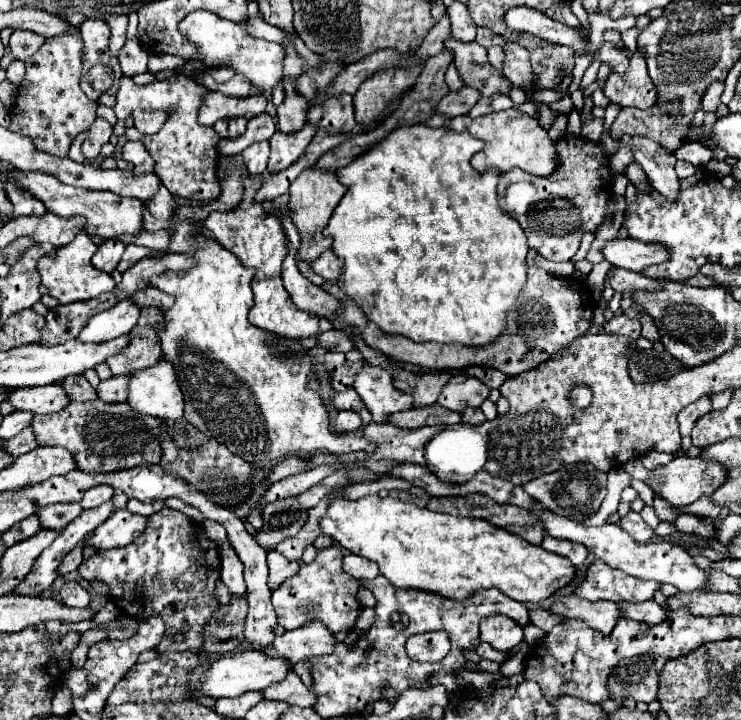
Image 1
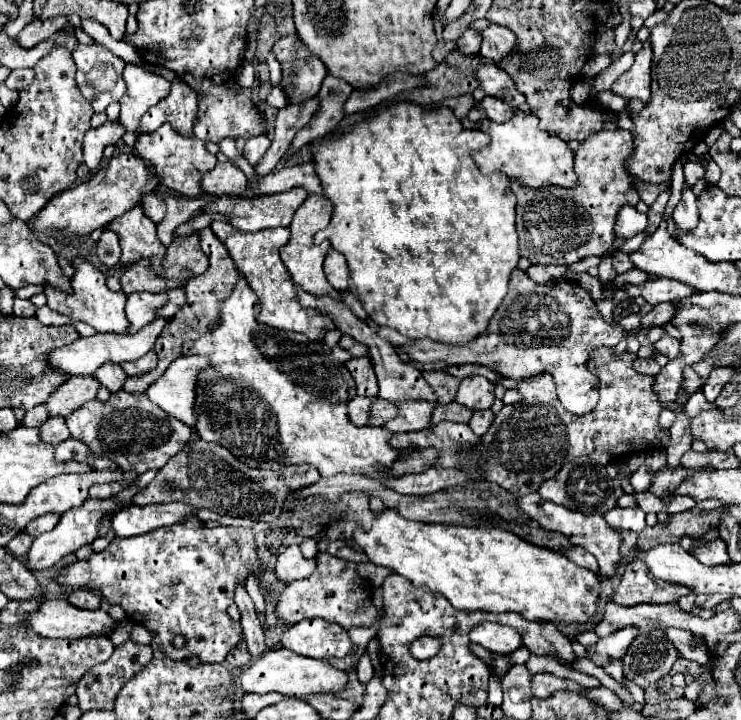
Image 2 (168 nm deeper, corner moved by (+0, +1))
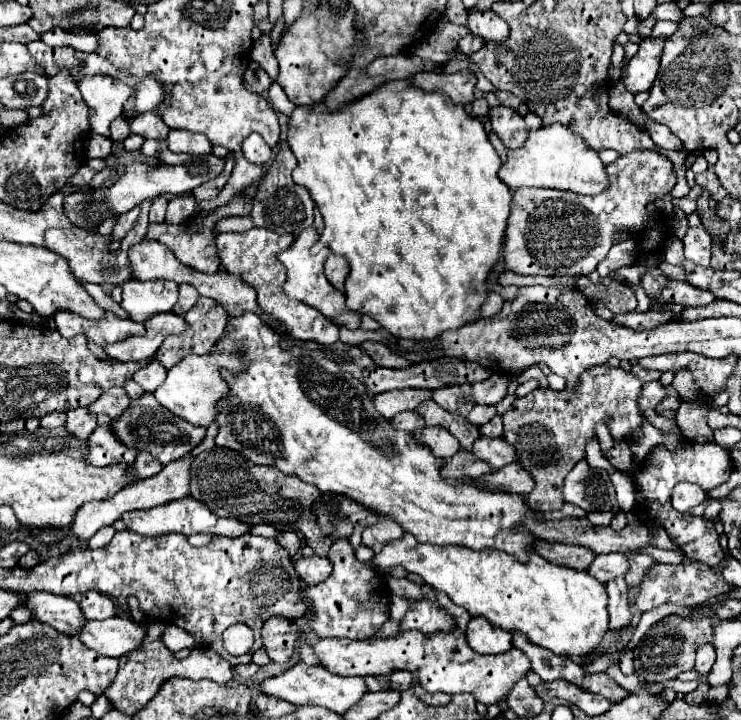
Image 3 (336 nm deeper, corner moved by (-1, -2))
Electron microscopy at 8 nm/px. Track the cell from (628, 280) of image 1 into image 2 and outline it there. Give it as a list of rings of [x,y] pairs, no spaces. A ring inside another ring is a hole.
[[[670,278],[648,280],[648,282],[638,284],[638,286],[626,284],[624,288],[632,298],[642,296],[652,306],[656,306],[660,302],[670,302],[670,300],[684,300],[690,294],[696,294],[696,290],[692,290],[692,286],[682,284],[682,282],[672,282]]]

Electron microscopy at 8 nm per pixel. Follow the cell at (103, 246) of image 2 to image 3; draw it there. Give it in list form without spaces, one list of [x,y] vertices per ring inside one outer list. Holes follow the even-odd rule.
[[[139,207],[131,209],[129,213],[125,213],[125,215],[121,215],[121,217],[117,219],[117,223],[115,223],[115,227],[113,227],[113,233],[111,233],[111,245],[109,245],[111,251],[117,251],[117,249],[119,249],[121,239],[123,239],[125,233],[133,227],[137,215],[139,215]]]

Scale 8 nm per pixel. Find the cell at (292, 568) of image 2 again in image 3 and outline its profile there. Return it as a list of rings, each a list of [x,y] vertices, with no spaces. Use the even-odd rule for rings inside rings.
[[[313,555],[309,559],[303,557],[303,559],[295,561],[295,571],[305,585],[319,583],[319,581],[325,581],[329,577],[331,563],[325,557],[317,557],[317,555]]]

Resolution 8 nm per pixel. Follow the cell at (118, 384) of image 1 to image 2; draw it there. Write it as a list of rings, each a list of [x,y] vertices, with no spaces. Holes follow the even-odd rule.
[[[204,228],[204,230],[200,232],[200,244],[202,244],[204,254],[210,258],[210,266],[208,266],[208,270],[206,270],[202,276],[196,276],[196,278],[188,280],[188,284],[184,286],[188,300],[186,300],[184,308],[172,318],[172,322],[170,322],[168,326],[164,326],[164,330],[162,330],[162,334],[160,334],[160,338],[158,338],[158,342],[156,342],[154,346],[156,354],[158,358],[160,358],[160,364],[158,364],[152,372],[148,372],[148,374],[142,374],[142,376],[136,376],[136,378],[128,378],[126,384],[124,384],[124,390],[126,390],[126,392],[146,392],[146,388],[148,388],[152,382],[156,382],[156,380],[164,374],[164,370],[170,366],[172,360],[176,360],[178,356],[184,356],[184,354],[182,354],[182,348],[184,348],[186,338],[196,340],[196,338],[200,338],[212,324],[218,322],[220,304],[222,304],[222,302],[228,298],[228,294],[234,290],[234,286],[236,286],[236,282],[238,282],[238,270],[236,270],[236,266],[234,266],[230,254],[228,254],[228,250],[226,250],[226,246],[216,238],[216,234],[214,234],[210,228]]]

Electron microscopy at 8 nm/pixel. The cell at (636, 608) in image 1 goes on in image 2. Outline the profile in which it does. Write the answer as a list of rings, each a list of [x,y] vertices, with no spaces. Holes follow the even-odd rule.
[[[668,628],[666,630],[668,638],[674,642],[674,646],[680,650],[682,658],[686,660],[692,660],[692,662],[698,662],[698,664],[708,664],[708,648],[704,644],[700,644],[692,632],[688,630],[678,630],[678,628]]]

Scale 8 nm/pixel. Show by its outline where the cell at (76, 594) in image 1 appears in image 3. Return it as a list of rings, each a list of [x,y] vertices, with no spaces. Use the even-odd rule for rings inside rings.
[[[97,591],[83,593],[83,599],[79,605],[81,605],[81,611],[87,619],[107,619],[107,617],[117,615],[115,603]]]

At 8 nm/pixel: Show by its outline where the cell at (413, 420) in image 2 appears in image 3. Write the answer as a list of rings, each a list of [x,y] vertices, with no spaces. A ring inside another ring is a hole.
[[[425,427],[421,429],[421,433],[413,433],[413,439],[419,445],[429,447],[435,453],[435,457],[441,457],[441,459],[447,459],[461,449],[459,441],[443,427]]]

